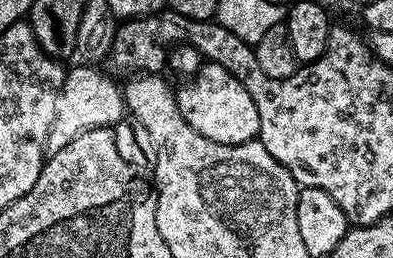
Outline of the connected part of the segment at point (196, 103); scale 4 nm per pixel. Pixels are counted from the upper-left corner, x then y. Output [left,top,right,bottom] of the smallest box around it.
[175,62,258,145]

